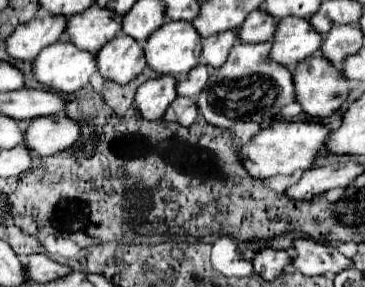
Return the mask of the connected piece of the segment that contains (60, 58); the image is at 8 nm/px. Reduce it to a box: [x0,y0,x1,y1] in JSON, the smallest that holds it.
[34,41,96,93]

